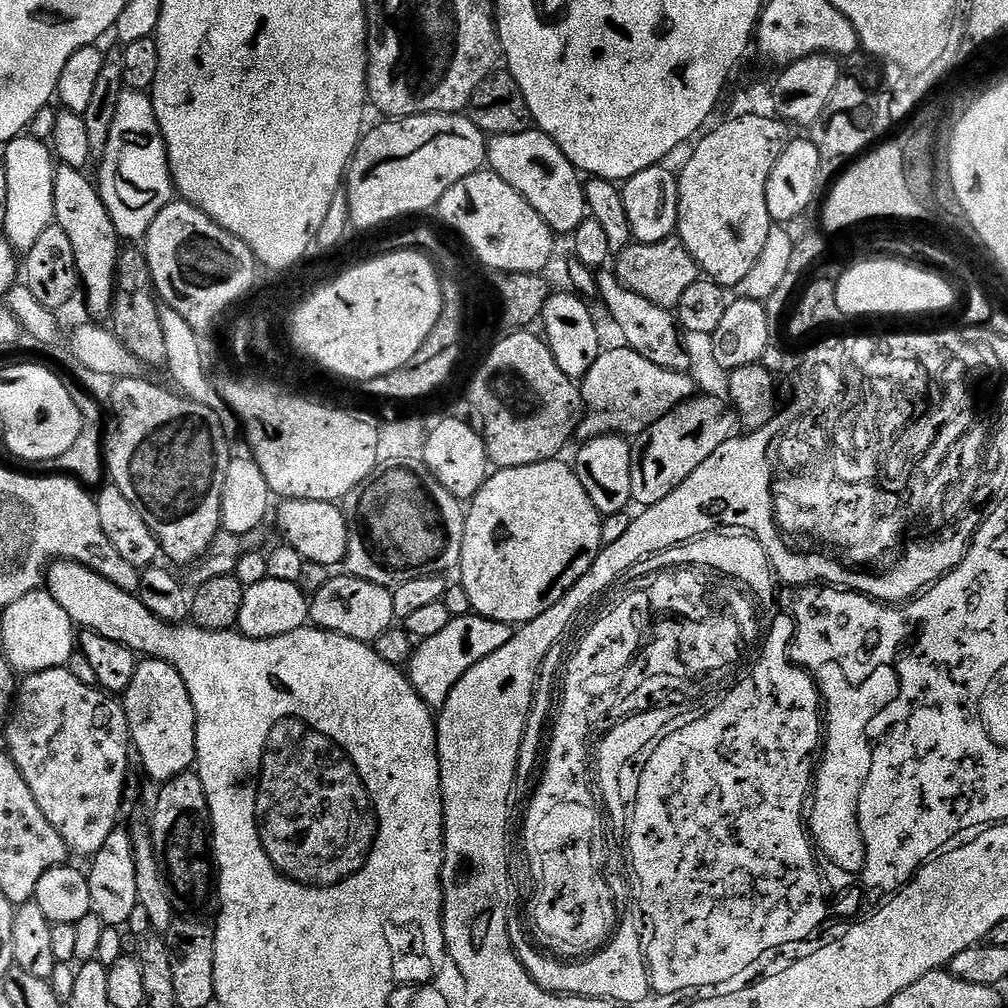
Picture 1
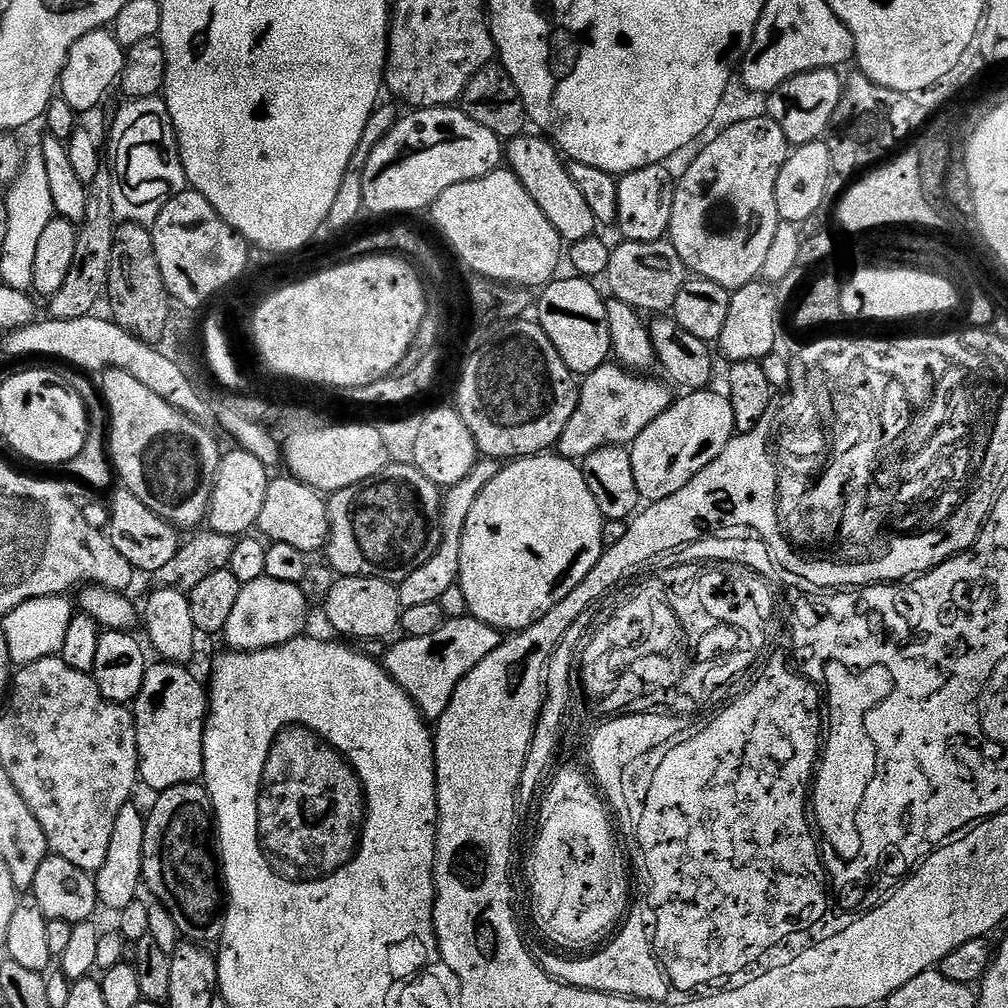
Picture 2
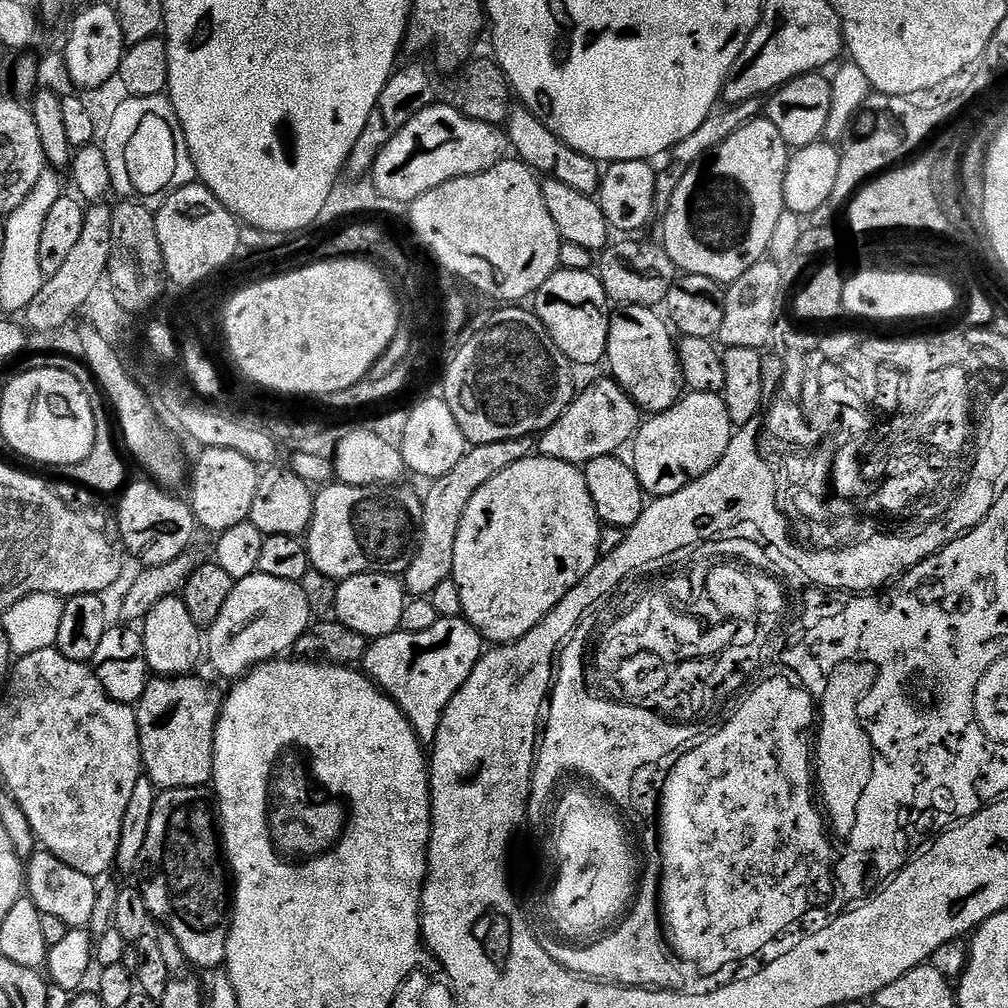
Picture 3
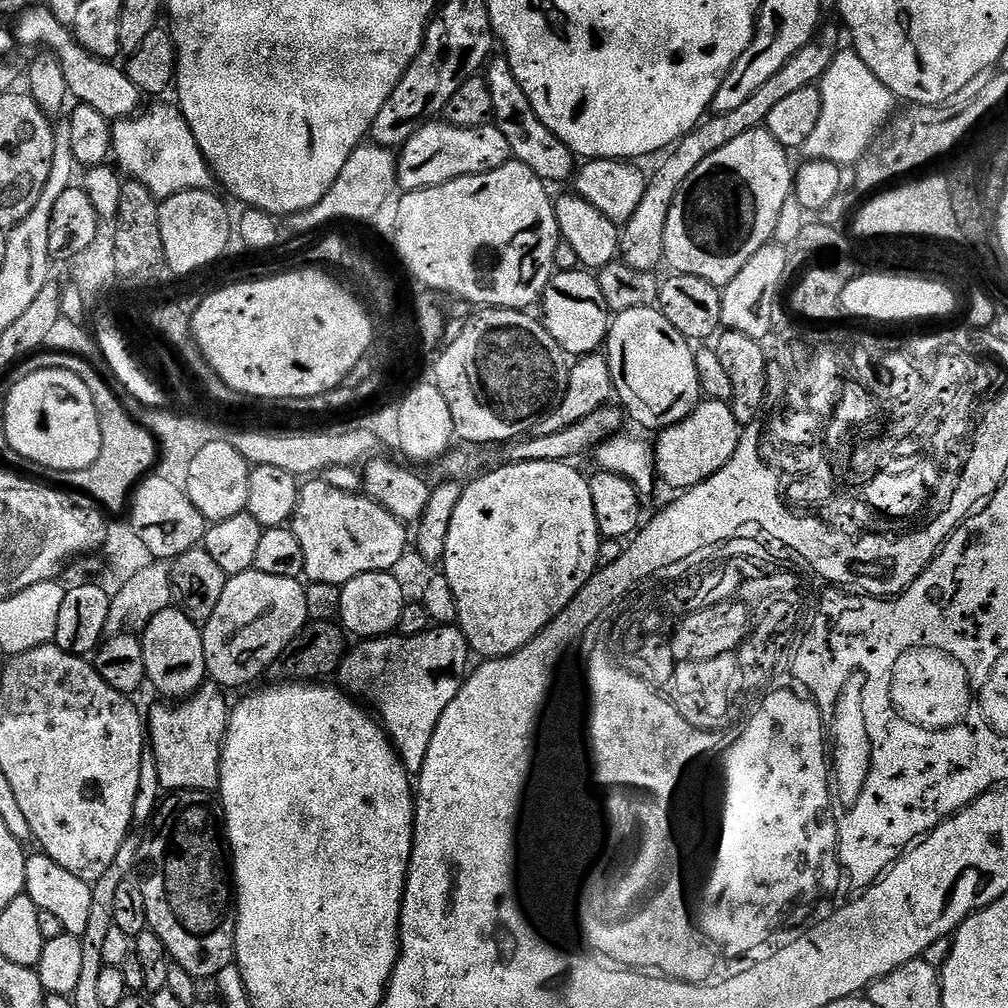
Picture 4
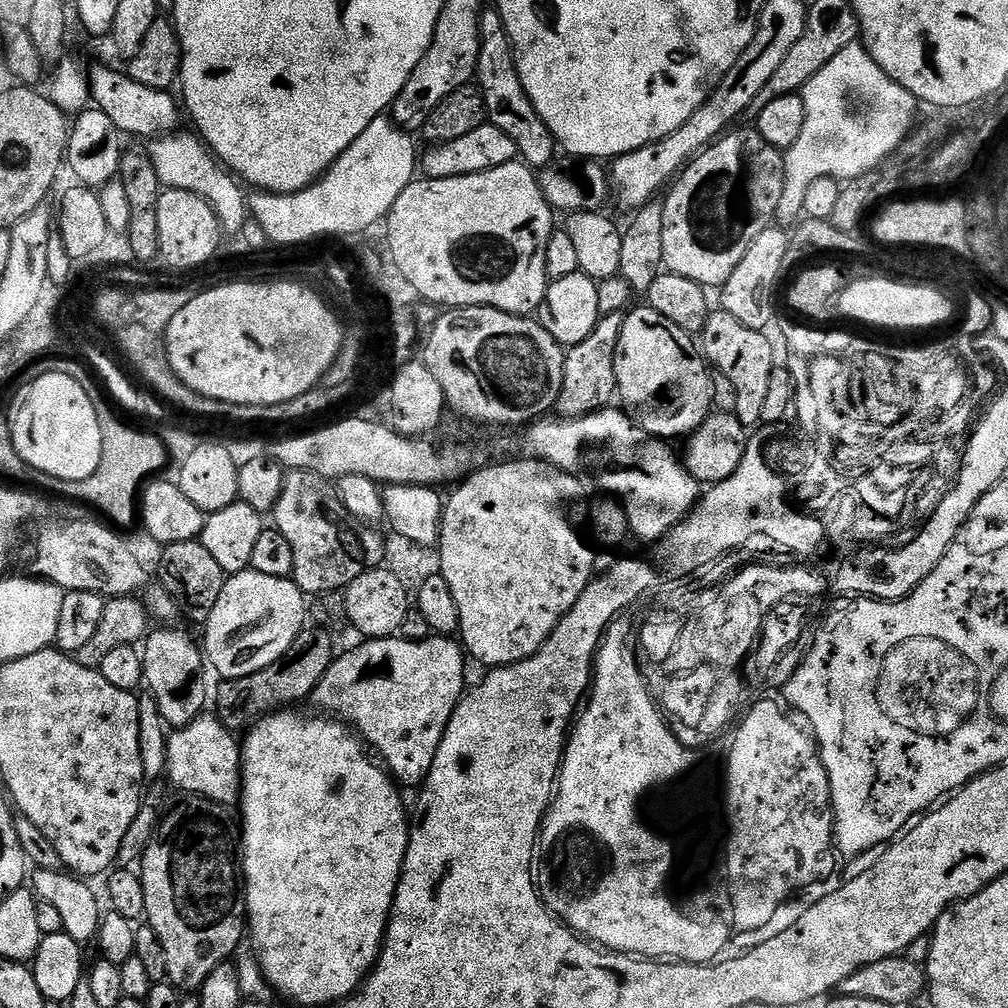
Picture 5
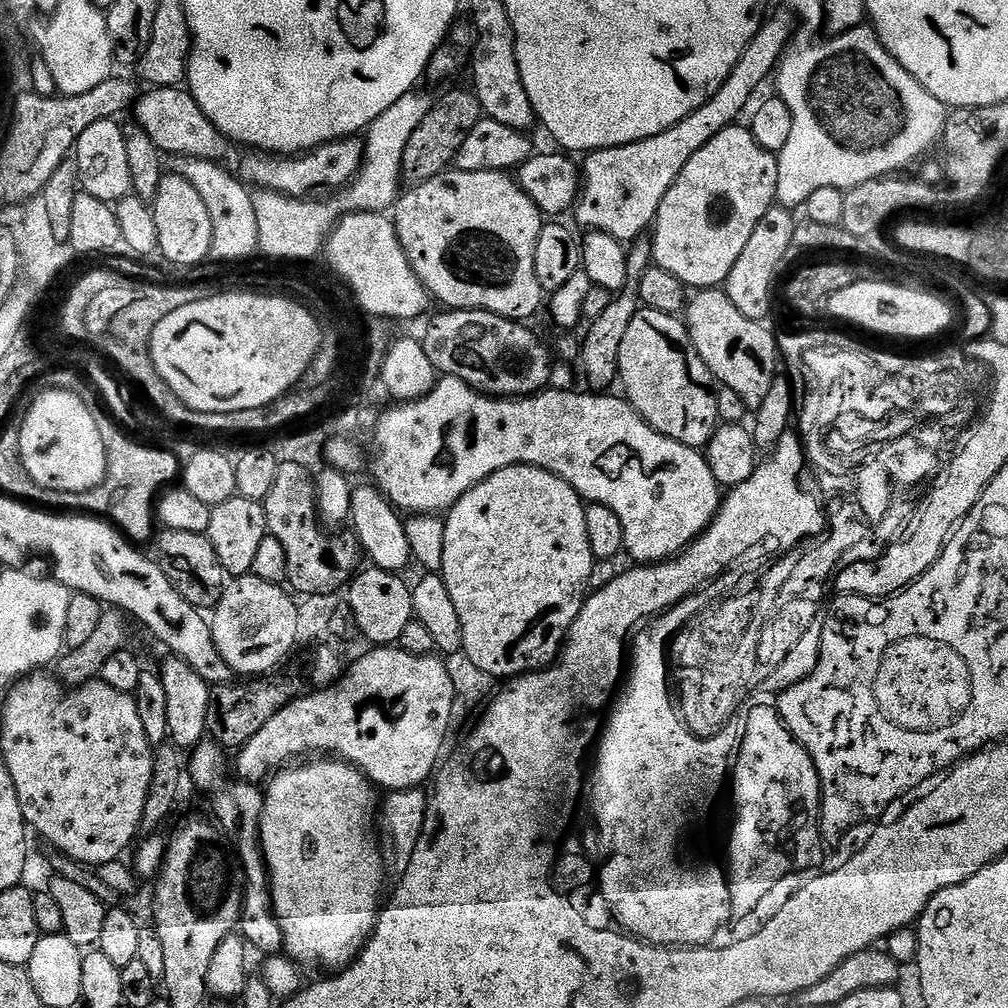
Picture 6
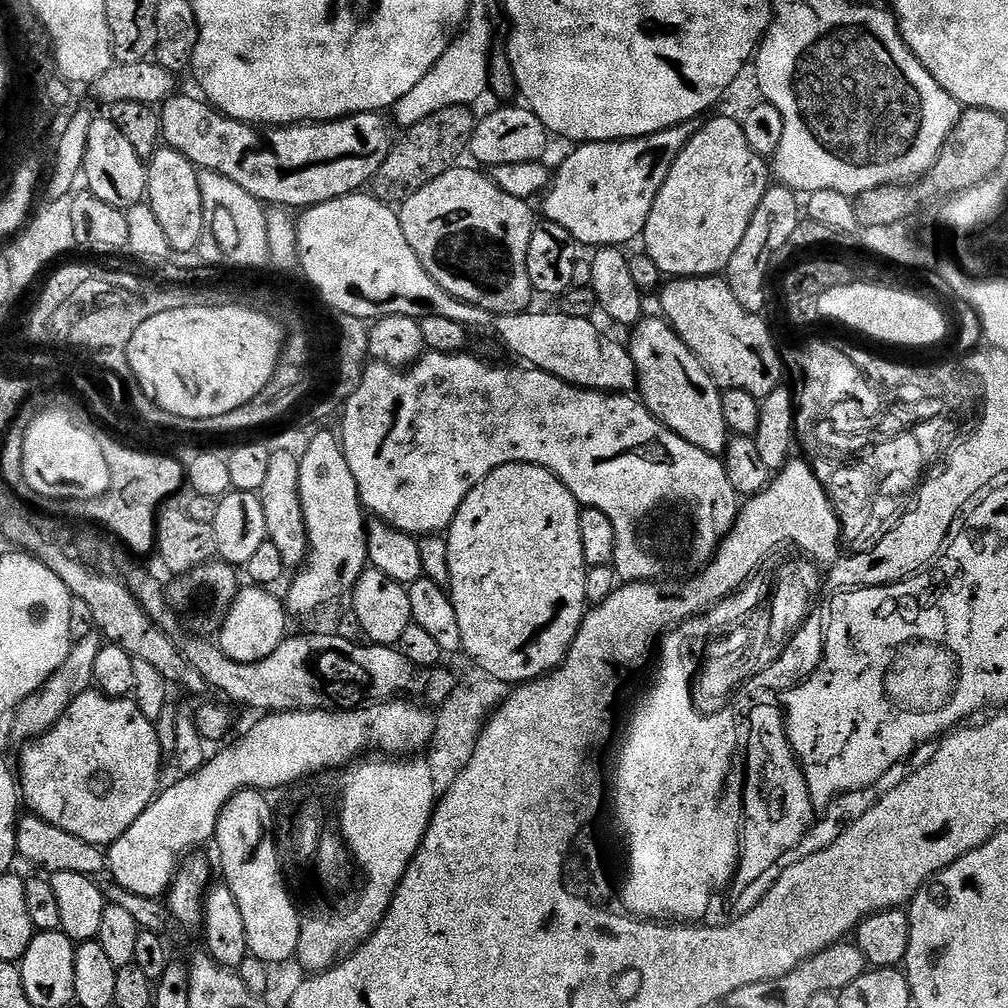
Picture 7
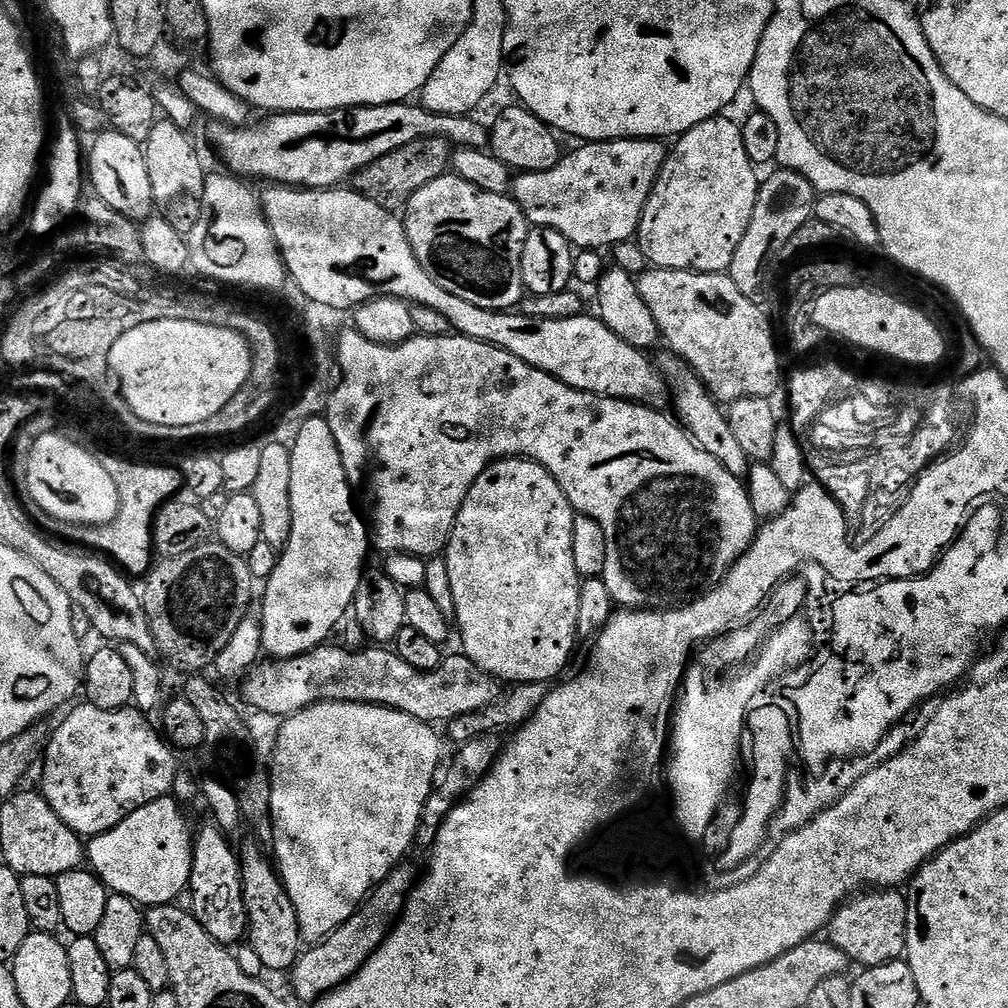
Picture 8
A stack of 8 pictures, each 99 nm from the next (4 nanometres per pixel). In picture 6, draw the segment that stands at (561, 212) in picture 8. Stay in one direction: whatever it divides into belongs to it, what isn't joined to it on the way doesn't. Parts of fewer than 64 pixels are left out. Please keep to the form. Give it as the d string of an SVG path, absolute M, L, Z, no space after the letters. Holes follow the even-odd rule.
M787 10L775 12L765 19L718 94L698 106L694 114L682 118L682 122L670 126L670 130L654 134L642 142L599 148L583 157L582 189L574 217L584 230L605 232L621 242L635 242L655 225L658 206L662 206L662 198L666 198L666 190L674 186L678 174L682 174L682 166L686 166L686 162L690 162L690 158L694 158L694 154L698 154L714 134L722 134L722 130L733 127L741 119L741 112L753 88L773 75L781 56L791 44L798 28L797 21Z

